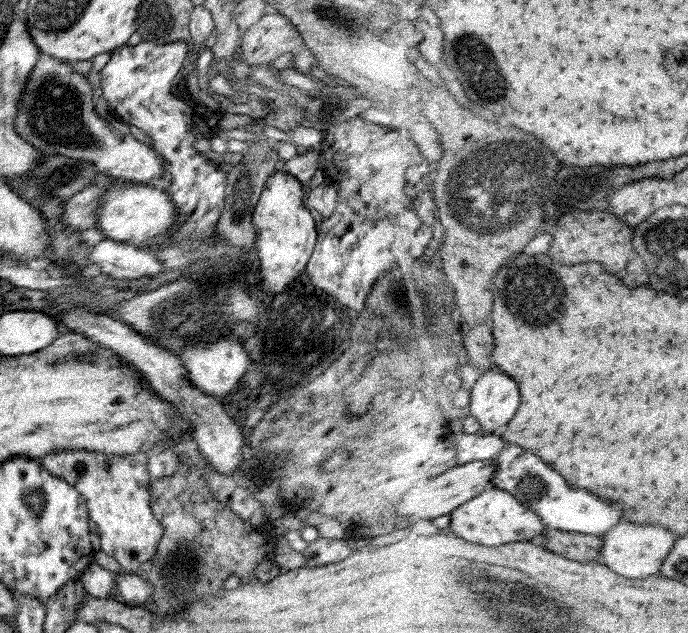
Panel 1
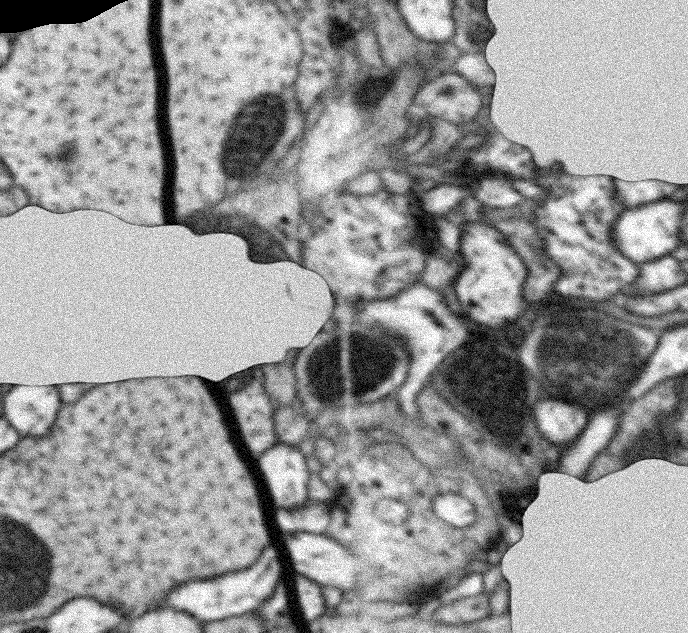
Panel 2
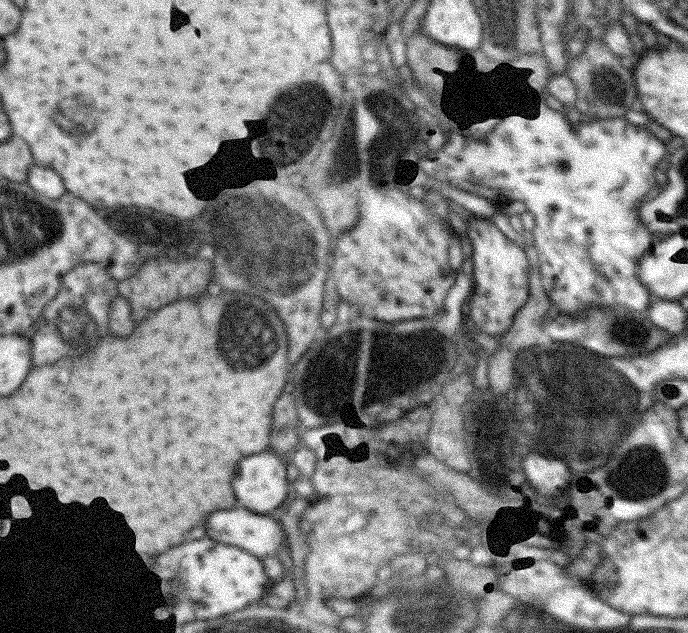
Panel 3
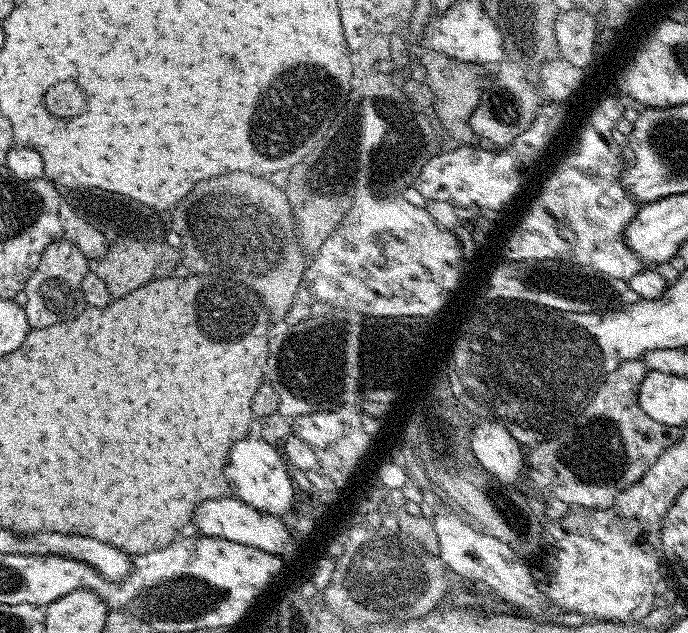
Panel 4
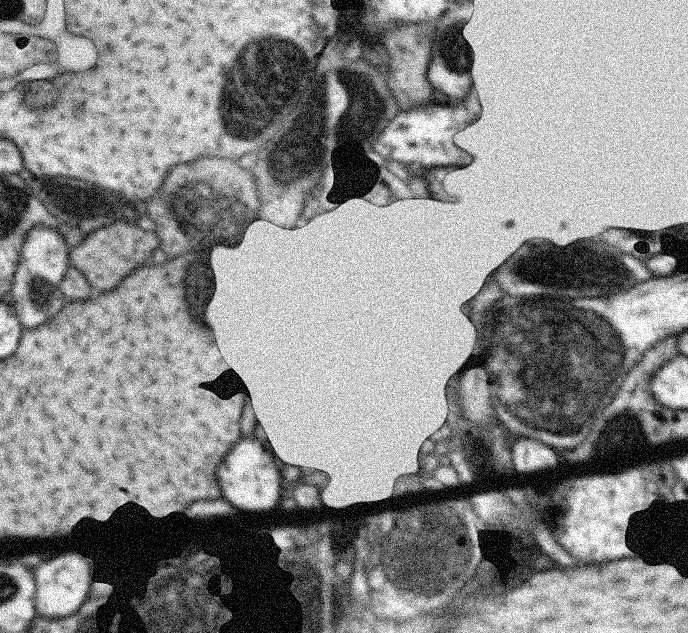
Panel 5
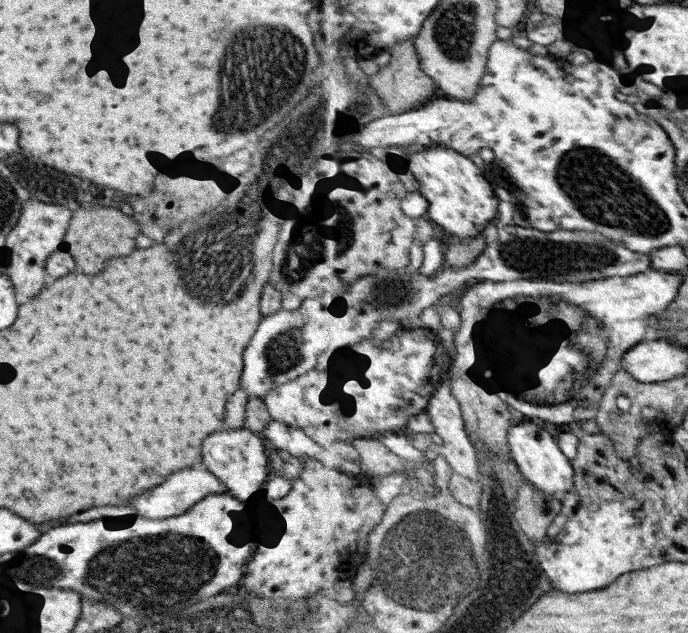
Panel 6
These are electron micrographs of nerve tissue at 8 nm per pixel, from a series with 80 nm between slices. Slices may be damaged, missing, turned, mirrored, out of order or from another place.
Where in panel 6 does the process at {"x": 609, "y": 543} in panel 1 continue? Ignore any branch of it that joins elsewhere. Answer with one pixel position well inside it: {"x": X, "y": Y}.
{"x": 52, "y": 613}

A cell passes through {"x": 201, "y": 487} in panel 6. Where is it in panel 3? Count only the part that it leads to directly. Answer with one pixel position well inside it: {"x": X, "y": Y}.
{"x": 258, "y": 534}

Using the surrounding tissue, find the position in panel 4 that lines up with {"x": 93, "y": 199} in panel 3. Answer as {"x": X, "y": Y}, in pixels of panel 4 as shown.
{"x": 71, "y": 184}

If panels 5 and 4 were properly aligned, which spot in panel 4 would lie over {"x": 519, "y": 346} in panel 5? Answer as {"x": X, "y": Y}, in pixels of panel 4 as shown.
{"x": 486, "y": 342}

